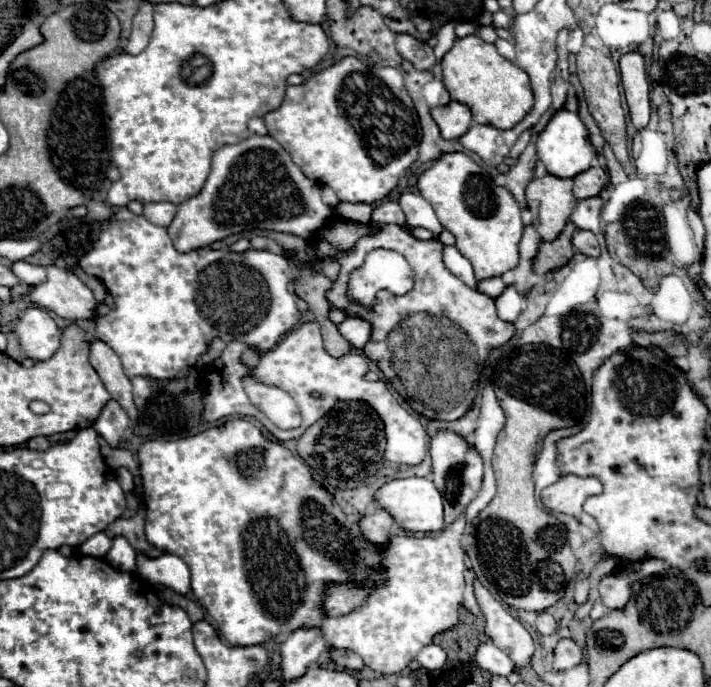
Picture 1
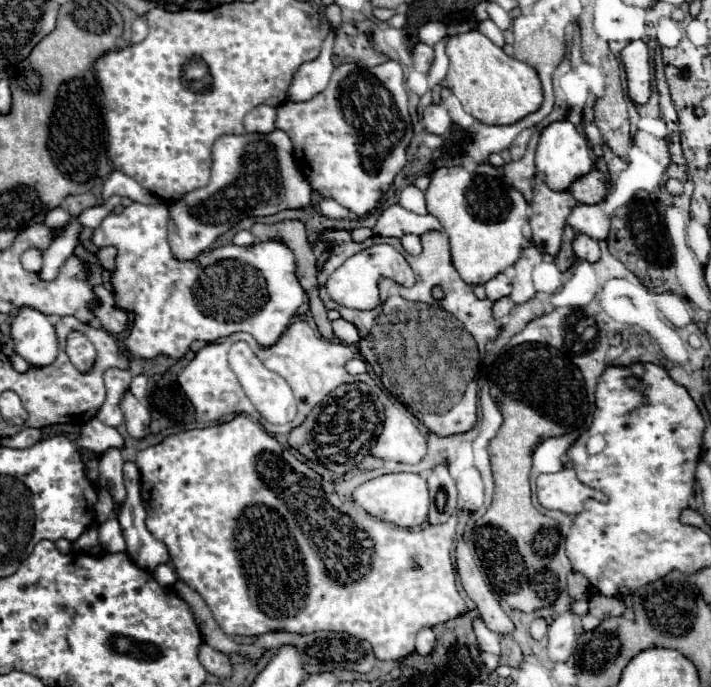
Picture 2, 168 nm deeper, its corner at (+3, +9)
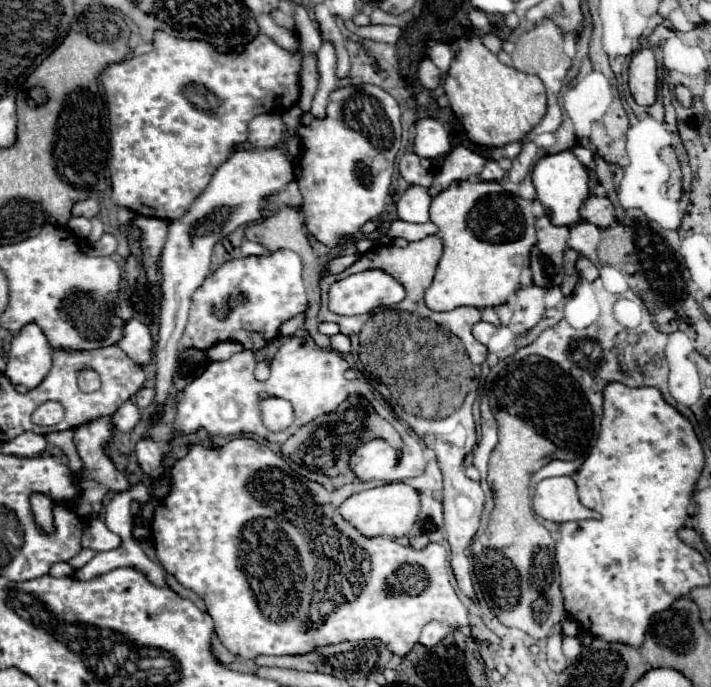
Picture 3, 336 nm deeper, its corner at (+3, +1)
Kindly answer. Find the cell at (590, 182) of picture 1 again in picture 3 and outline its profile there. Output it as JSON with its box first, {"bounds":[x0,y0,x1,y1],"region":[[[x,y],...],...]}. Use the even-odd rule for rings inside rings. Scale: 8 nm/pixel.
{"bounds":[580,195,616,227],"region":[[[590,195],[586,203],[582,203],[580,215],[584,221],[594,223],[598,227],[610,227],[616,221],[614,205],[610,203],[608,197],[600,197],[600,195]]]}

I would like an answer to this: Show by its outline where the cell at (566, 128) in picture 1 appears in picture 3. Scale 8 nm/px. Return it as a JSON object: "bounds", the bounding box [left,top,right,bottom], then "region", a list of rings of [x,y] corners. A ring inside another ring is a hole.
{"bounds":[532,149,590,227],"region":[[[570,149],[542,157],[532,171],[532,183],[536,187],[538,201],[544,205],[544,209],[554,225],[572,227],[580,221],[578,211],[580,211],[582,201],[590,195],[590,189],[588,189],[590,177],[588,177],[588,169],[576,159],[576,155]]]}

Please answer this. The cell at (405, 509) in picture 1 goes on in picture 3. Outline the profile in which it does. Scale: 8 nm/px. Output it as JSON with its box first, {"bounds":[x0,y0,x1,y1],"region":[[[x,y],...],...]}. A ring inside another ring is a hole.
{"bounds":[340,483,420,539],"region":[[[386,483],[374,489],[366,489],[362,493],[356,493],[348,497],[340,507],[340,515],[350,521],[362,535],[366,537],[376,537],[376,535],[386,535],[392,539],[408,535],[410,527],[418,519],[420,511],[420,493],[406,485],[406,483]]]}

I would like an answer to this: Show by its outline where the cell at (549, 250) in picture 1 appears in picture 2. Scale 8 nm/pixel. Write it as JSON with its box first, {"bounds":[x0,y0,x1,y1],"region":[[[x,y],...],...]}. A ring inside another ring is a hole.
{"bounds":[554,227,576,271],"region":[[[566,227],[566,231],[564,231],[564,239],[562,239],[562,251],[558,253],[558,259],[554,259],[554,263],[558,265],[560,271],[570,269],[570,265],[576,261],[574,251],[572,251],[572,241],[574,241],[574,237],[576,237],[574,229],[572,229],[572,227]]]}

